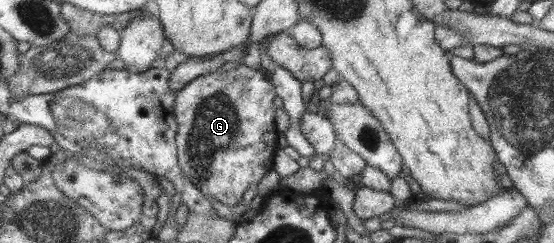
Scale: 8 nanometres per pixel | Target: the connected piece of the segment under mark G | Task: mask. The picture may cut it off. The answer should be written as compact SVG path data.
M245 64L229 71L213 71L195 77L176 92L174 111L178 124L176 150L183 175L205 197L211 196L234 208L243 200L249 186L257 185L274 168L278 147L278 130L275 124L275 96L273 83L265 71L253 70Z

